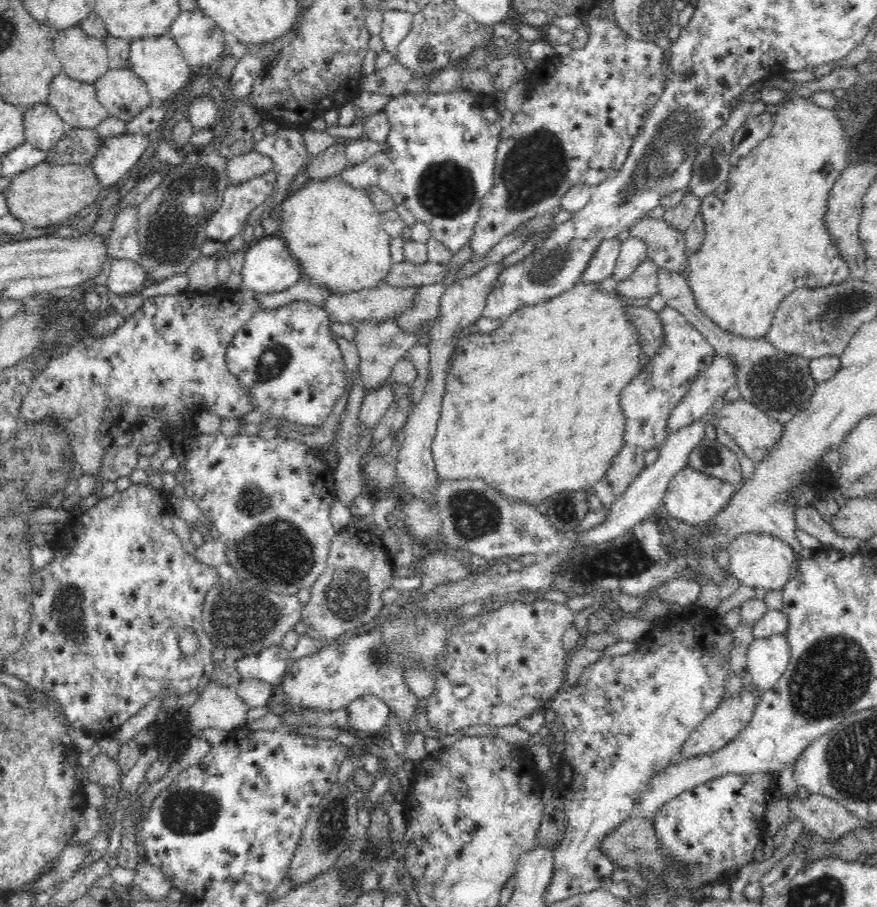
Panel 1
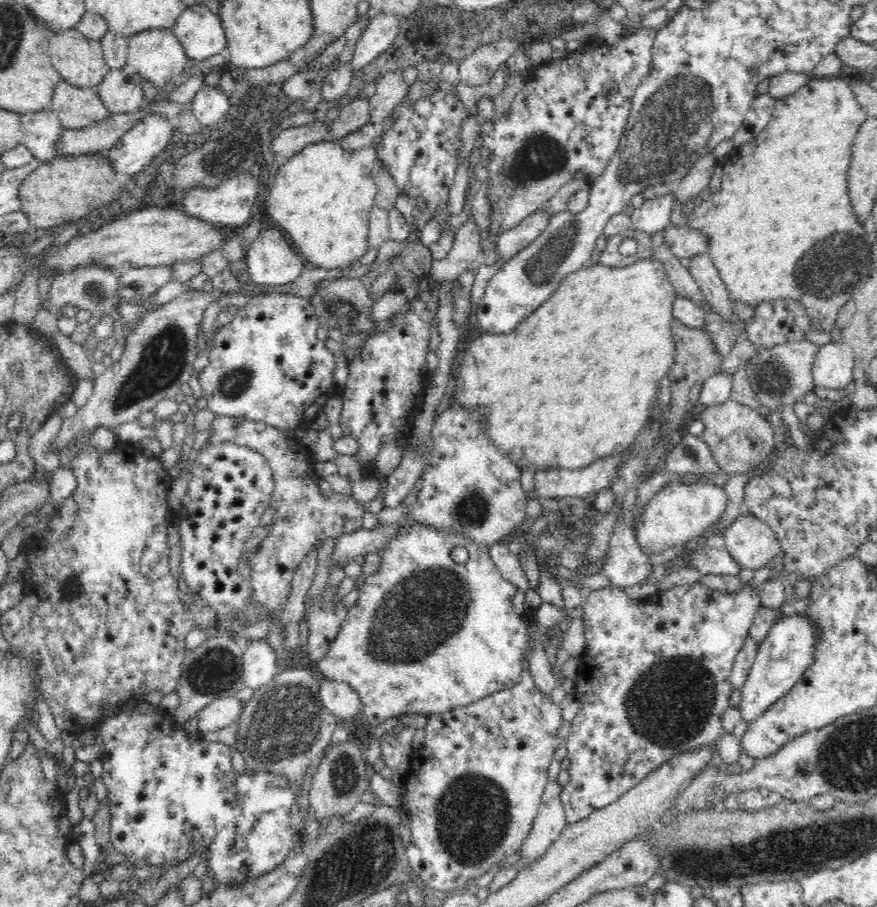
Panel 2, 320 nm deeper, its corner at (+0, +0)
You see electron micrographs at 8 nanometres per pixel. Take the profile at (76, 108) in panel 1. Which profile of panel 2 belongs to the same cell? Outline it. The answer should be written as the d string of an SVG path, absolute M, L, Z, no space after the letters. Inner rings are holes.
M64 80L58 84L49 109L58 114L61 121L61 126L65 130L81 130L82 128L86 128L86 126L91 126L96 122L101 122L102 120L112 116L109 110L106 108L106 105L102 103L100 96L97 94L96 87L82 89L70 85Z

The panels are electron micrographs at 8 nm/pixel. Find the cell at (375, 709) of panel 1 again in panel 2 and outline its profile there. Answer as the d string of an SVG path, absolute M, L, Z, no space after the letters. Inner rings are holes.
M322 679L319 684L324 706L340 722L352 722L356 716L363 712L360 697L348 684L326 679Z

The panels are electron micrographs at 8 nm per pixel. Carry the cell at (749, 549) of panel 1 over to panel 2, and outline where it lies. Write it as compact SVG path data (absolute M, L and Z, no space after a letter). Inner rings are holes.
M741 512L725 530L725 549L741 569L757 571L782 552L774 531L750 513Z

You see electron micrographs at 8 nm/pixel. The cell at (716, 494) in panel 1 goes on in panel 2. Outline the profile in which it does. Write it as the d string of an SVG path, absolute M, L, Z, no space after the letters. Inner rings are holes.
M672 482L662 487L644 507L635 526L635 536L644 555L661 554L670 547L679 547L704 534L710 525L719 522L729 498L725 487L712 482L682 484Z

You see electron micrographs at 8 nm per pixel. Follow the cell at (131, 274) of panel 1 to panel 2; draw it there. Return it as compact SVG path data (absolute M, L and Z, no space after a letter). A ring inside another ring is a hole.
M169 265L156 267L130 268L118 280L118 292L121 301L148 301L164 284L174 281L174 273Z

